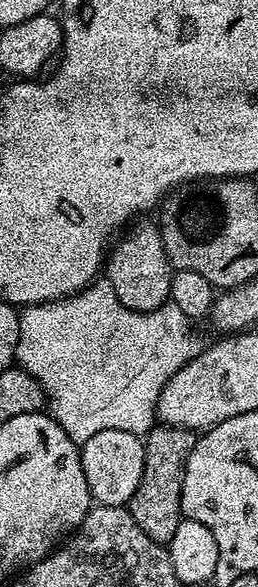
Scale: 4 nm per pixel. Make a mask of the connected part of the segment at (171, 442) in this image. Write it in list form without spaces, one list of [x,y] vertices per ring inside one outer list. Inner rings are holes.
[[[156,426],[147,433],[143,440],[145,462],[141,470],[141,482],[133,490],[129,511],[133,522],[153,538],[153,542],[167,545],[177,531],[177,526],[184,520],[181,510],[181,482],[185,478],[185,462],[193,450],[196,433],[189,428]]]

